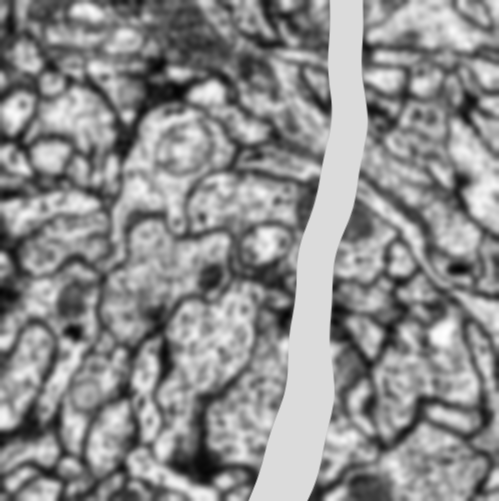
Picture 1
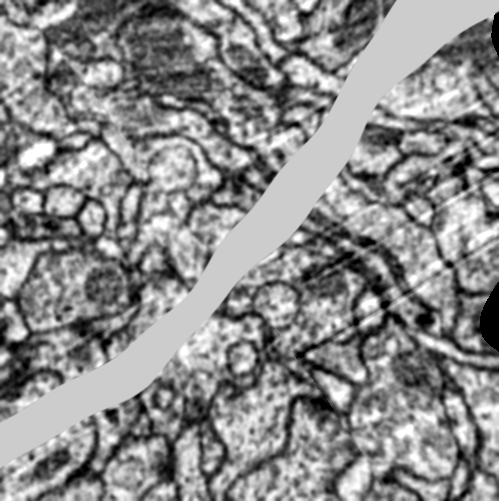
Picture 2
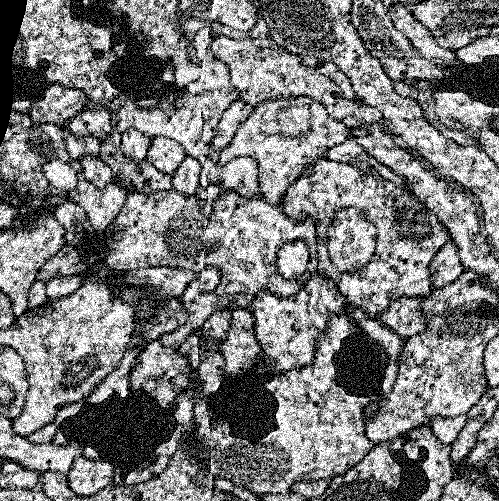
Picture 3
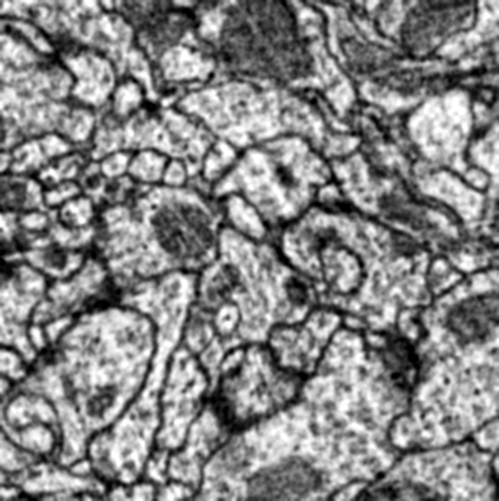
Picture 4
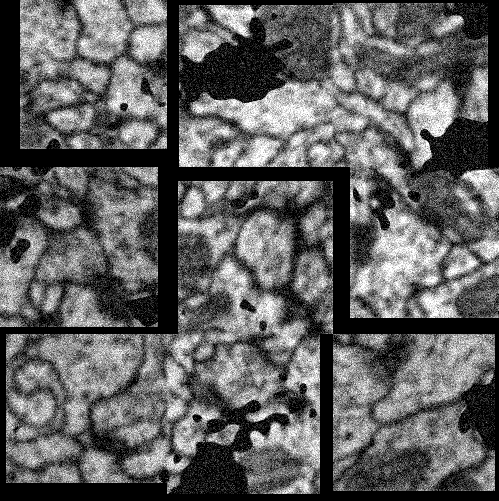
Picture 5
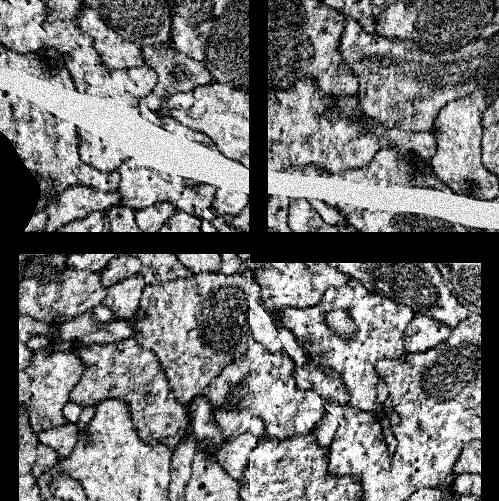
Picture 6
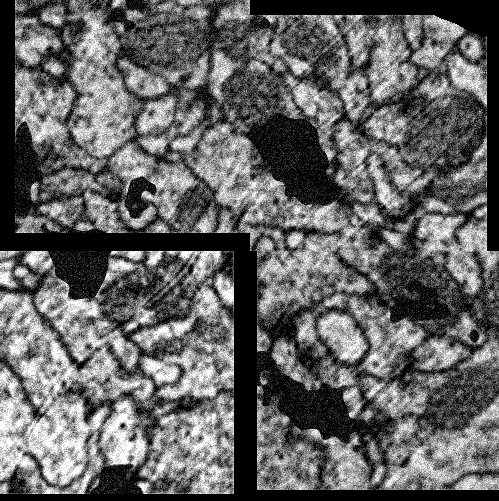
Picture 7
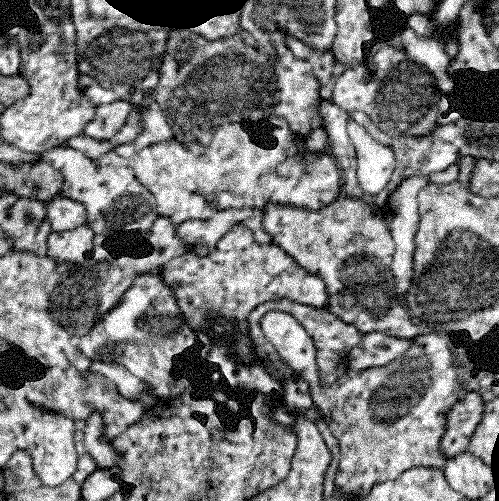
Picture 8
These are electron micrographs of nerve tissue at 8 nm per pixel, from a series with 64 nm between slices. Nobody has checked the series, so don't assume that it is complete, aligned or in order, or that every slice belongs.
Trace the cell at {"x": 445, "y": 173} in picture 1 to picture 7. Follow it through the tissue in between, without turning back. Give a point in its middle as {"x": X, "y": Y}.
{"x": 436, "y": 241}

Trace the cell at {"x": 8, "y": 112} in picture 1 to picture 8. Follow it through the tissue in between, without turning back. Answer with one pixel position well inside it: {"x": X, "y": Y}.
{"x": 109, "y": 118}

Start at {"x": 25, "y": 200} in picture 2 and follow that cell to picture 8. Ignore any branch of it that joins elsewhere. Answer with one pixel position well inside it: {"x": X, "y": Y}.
{"x": 65, "y": 214}

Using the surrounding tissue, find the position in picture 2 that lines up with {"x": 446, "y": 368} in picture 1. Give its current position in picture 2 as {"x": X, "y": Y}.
{"x": 420, "y": 434}

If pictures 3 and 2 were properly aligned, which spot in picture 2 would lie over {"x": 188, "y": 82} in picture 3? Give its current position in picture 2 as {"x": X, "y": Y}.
{"x": 75, "y": 135}

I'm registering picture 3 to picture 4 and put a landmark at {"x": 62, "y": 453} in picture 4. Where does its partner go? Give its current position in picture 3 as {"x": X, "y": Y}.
{"x": 29, "y": 417}

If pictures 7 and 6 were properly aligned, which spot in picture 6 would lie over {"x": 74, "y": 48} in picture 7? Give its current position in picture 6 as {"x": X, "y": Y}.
{"x": 44, "y": 4}

